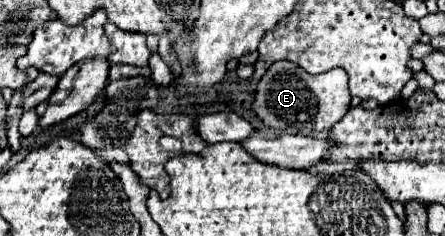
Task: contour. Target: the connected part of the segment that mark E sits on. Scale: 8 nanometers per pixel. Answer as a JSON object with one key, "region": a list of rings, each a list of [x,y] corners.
{"region":[[[282,60],[272,64],[260,78],[252,94],[252,110],[256,116],[274,130],[290,130],[310,136],[314,130],[332,128],[340,122],[350,108],[348,74],[342,68],[332,68],[324,74],[308,74],[298,64]]]}

